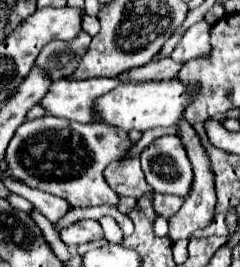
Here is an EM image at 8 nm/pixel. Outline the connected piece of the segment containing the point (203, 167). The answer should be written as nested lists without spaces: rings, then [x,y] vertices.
[[[182,117],[178,121],[178,133],[176,133],[180,139],[182,139],[182,145],[186,147],[186,153],[188,153],[188,159],[192,163],[192,171],[194,171],[194,183],[192,183],[192,189],[190,189],[190,195],[186,197],[184,205],[180,207],[178,213],[174,213],[170,219],[168,219],[168,237],[172,241],[178,241],[178,239],[186,239],[190,237],[196,229],[202,229],[202,227],[208,227],[212,217],[214,217],[214,205],[216,205],[216,193],[214,193],[214,173],[212,173],[212,167],[210,167],[210,157],[206,155],[206,149],[200,141],[200,137],[196,135],[196,131],[192,129],[190,123],[186,123],[186,119]]]

